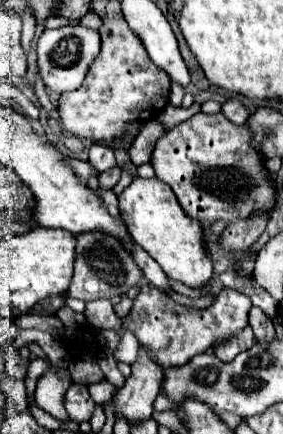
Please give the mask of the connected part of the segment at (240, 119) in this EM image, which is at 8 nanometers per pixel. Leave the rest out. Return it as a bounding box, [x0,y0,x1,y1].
[221,99,249,125]

